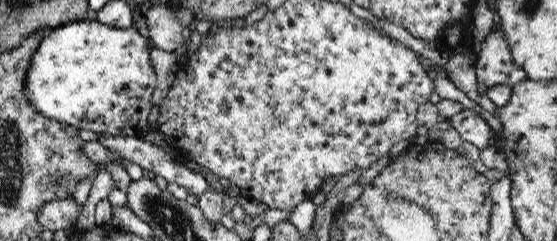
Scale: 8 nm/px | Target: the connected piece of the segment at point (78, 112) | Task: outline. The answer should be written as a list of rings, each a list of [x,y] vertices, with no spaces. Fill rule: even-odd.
[[[87,19],[64,23],[47,31],[47,34],[42,38],[42,44],[38,46],[38,52],[32,56],[30,68],[28,68],[26,76],[24,76],[24,83],[26,83],[24,93],[26,93],[26,99],[28,99],[42,115],[57,120],[58,122],[66,123],[71,127],[82,130],[92,130],[92,132],[96,133],[105,132],[110,136],[142,136],[142,134],[150,130],[150,122],[148,121],[148,114],[150,114],[151,109],[150,99],[152,98],[154,88],[156,88],[156,72],[154,71],[154,67],[152,67],[152,61],[150,61],[151,48],[150,40],[140,35],[135,27],[121,29],[101,24],[98,20],[88,21]]]

